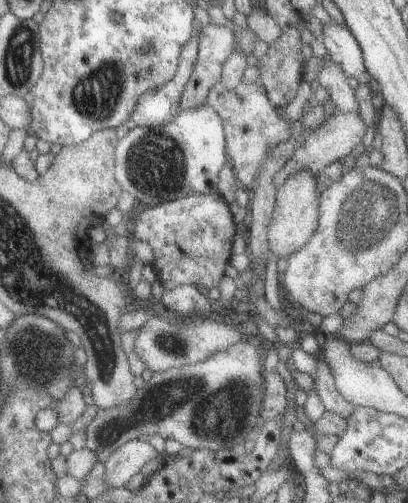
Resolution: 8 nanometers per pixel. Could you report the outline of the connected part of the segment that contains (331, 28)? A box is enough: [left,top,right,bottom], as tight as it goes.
[319,24,371,84]

